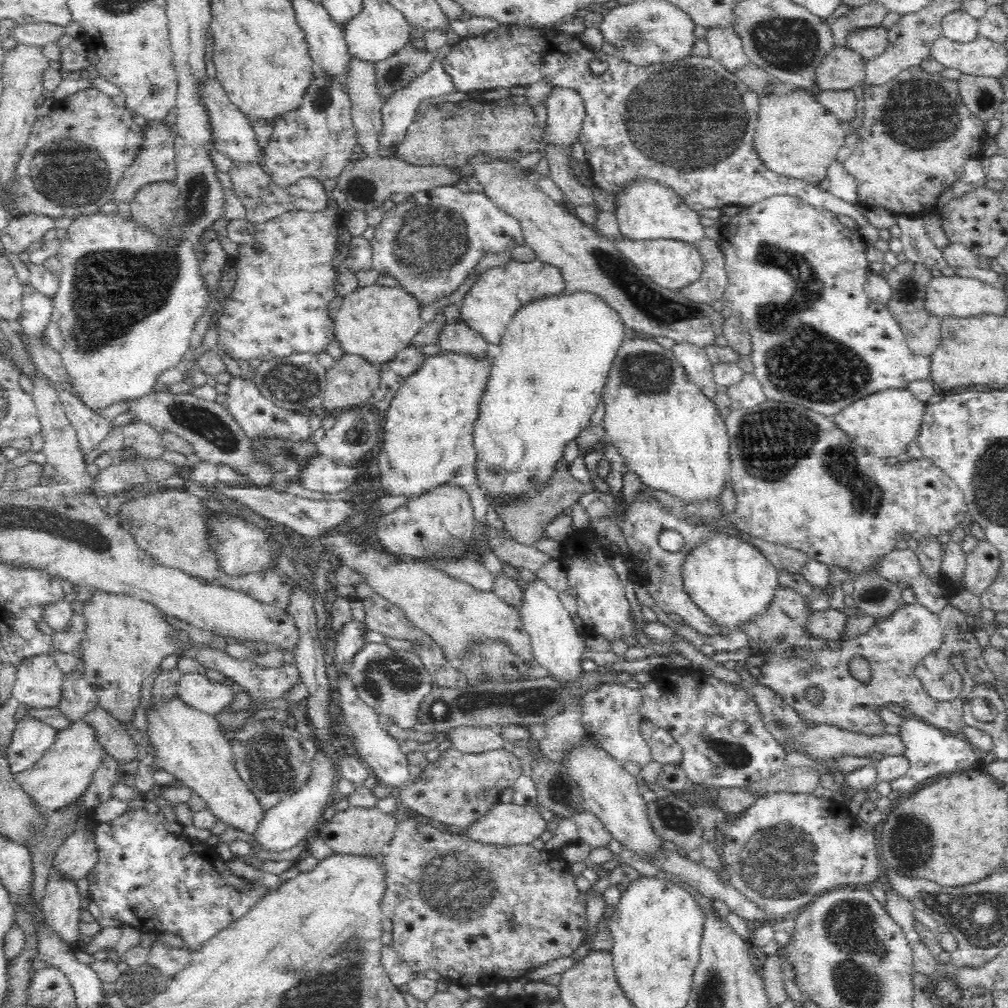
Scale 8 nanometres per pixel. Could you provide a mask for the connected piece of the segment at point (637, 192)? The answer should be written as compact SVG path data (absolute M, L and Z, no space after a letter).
M640 179L627 186L614 213L622 236L630 240L676 240L698 246L705 236L698 212L684 204L674 192L650 179Z

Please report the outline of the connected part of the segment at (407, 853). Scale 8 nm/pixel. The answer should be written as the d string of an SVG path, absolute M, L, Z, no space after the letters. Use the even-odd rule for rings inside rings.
M404 820L398 822L388 854L380 860L380 870L383 872L385 892L378 907L383 918L392 922L391 945L398 951L402 960L408 963L410 970L418 975L424 975L426 971L436 971L449 983L457 982L463 987L474 984L482 987L496 985L500 980L512 980L526 975L530 967L536 968L548 961L571 955L586 937L586 894L577 889L576 877L571 874L571 865L560 859L559 853L547 851L545 848L539 851L531 844L511 847L482 845L469 841L464 835L450 834L430 824Z

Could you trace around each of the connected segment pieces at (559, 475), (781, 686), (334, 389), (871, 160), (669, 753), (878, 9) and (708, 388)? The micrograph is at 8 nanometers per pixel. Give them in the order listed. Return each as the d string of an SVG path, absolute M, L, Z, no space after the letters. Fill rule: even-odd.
M562 459L557 464L557 471L552 476L552 480L539 493L536 493L534 498L519 505L496 503L493 506L505 523L506 532L515 542L524 546L534 547L536 542L540 542L543 537L546 537L545 530L554 518L562 515L562 512L571 507L574 502L577 502L583 494L598 491L592 480L580 482L580 480L572 477L568 470L568 463Z
M778 586L768 610L743 628L752 641L772 644L772 650L766 654L770 661L761 666L761 674L757 676L760 683L770 687L786 704L816 724L837 725L871 736L884 734L884 722L874 709L893 702L916 719L945 733L962 737L964 728L969 725L964 718L967 700L960 695L951 701L936 700L928 694L915 673L918 663L942 646L946 632L940 624L939 615L914 603L876 622L858 639L820 641L810 639L804 633L806 618L812 613L806 610L805 602L798 593ZM777 637L782 638L784 643L779 643ZM857 654L871 665L871 677L867 684L854 678L848 669L848 661Z
M343 354L327 371L323 413L336 417L366 404L378 391L379 382L377 366L360 357Z
M920 66L910 67L903 70L896 78L889 80L886 84L868 85L863 84L862 99L865 102L865 111L863 116L863 125L859 129L859 141L857 147L852 151L852 154L843 162L848 174L851 174L857 184L857 203L863 207L887 208L898 214L906 214L909 216L920 216L920 212L932 212L932 206L938 204L938 196L942 192L950 190L952 183L956 180L961 180L963 168L965 164L972 159L982 160L982 136L986 128L986 122L972 115L964 101L960 98L958 85L950 79L945 79L940 73L927 73Z
M642 722L642 733L646 738L648 747L652 750L655 762L660 765L679 766L684 762L683 749L676 743L674 737L664 732L660 728L652 727L648 723Z
M874 1L860 8L850 8L849 13L841 16L840 20L836 19L836 24L832 26L832 43L844 45L848 30L880 26L888 13L889 10L884 5Z
M676 343L670 349L674 358L682 365L692 381L694 381L706 396L713 399L717 393L713 380L713 364L704 347L685 343Z

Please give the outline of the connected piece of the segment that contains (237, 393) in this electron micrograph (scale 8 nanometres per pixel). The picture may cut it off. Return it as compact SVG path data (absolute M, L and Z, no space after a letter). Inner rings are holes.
M232 377L228 385L227 402L224 406L230 411L240 430L244 431L244 435L248 437L248 443L250 443L250 449L252 449L256 463L260 463L262 467L266 467L274 473L273 452L271 452L269 444L276 439L292 443L305 441L311 434L308 415L276 408L270 400L260 394L254 382L244 378Z

